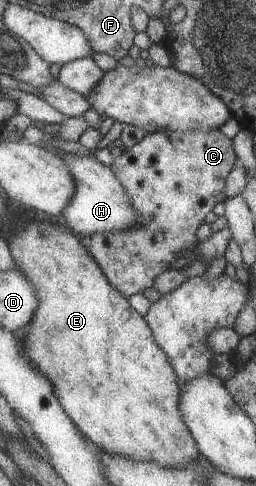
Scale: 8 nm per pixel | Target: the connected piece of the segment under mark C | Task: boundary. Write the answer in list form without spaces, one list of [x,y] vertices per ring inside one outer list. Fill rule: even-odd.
[[[221,129],[204,131],[170,131],[156,130],[147,134],[144,141],[131,148],[124,148],[122,154],[113,159],[112,171],[123,182],[124,189],[132,198],[136,211],[140,215],[140,225],[128,231],[112,231],[112,233],[94,233],[86,242],[99,262],[112,285],[116,286],[125,296],[144,293],[156,287],[156,279],[172,270],[170,265],[176,261],[180,251],[193,251],[198,243],[198,228],[204,219],[220,202],[228,198],[228,176],[240,162],[235,151],[235,142]]]

